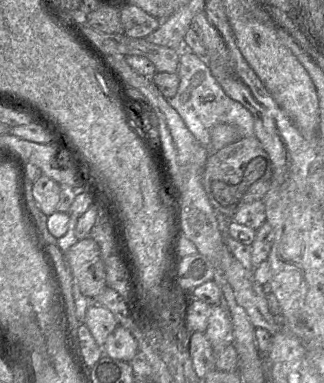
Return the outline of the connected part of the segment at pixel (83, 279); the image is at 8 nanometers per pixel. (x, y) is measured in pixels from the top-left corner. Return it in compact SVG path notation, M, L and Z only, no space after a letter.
M91 238L78 239L66 252L65 260L81 293L94 298L106 286L106 274L98 244Z

